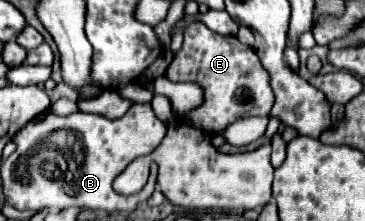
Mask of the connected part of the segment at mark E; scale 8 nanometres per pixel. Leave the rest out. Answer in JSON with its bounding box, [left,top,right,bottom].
[166,23,274,133]

